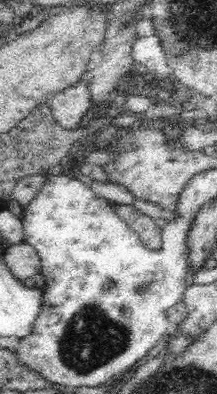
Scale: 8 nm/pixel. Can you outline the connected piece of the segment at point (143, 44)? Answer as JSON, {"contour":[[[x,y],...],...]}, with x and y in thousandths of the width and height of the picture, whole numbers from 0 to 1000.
{"contour":[[[724,89],[650,94],[608,112],[608,135],[599,137],[618,162],[650,162],[677,173],[682,195],[760,203],[797,195],[797,178],[774,165],[765,137],[737,114]]]}

